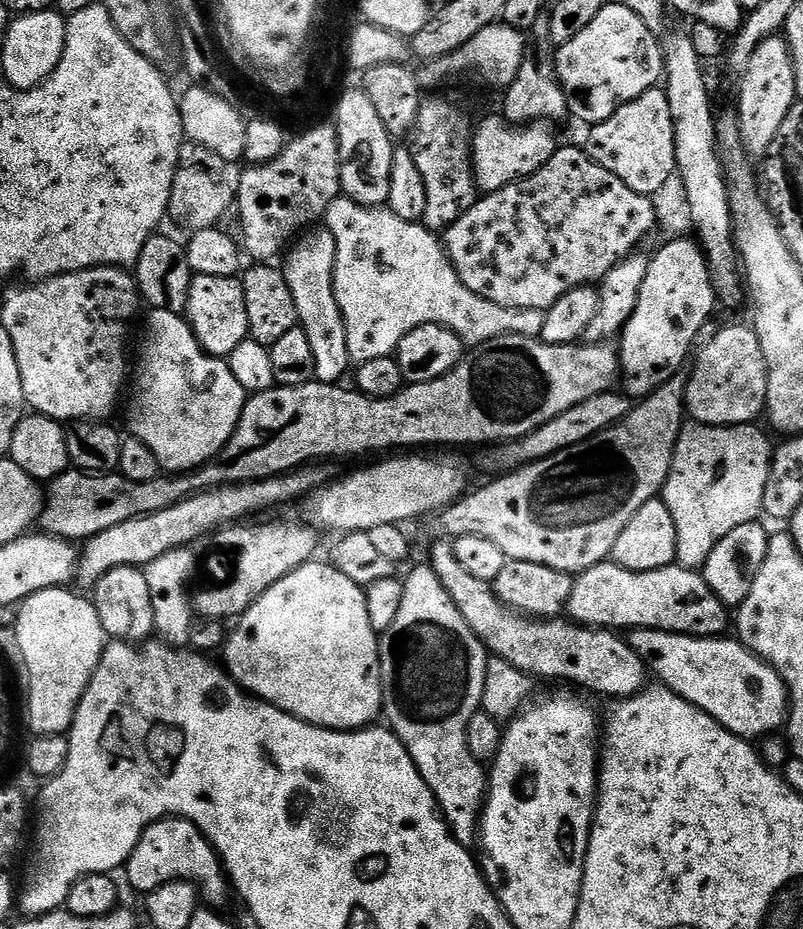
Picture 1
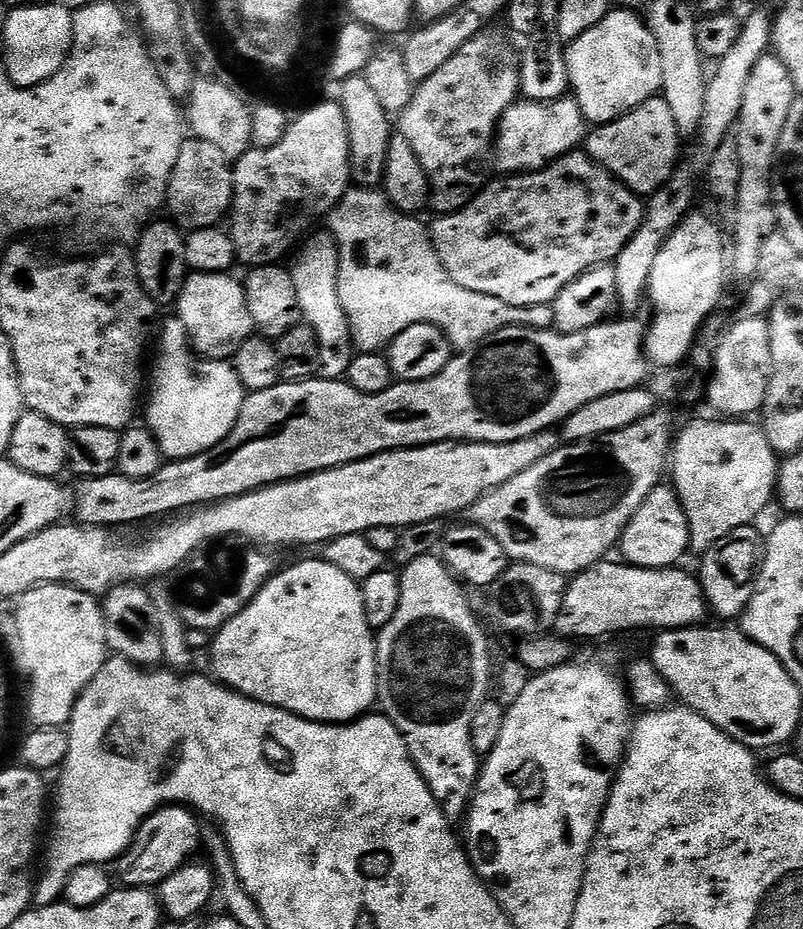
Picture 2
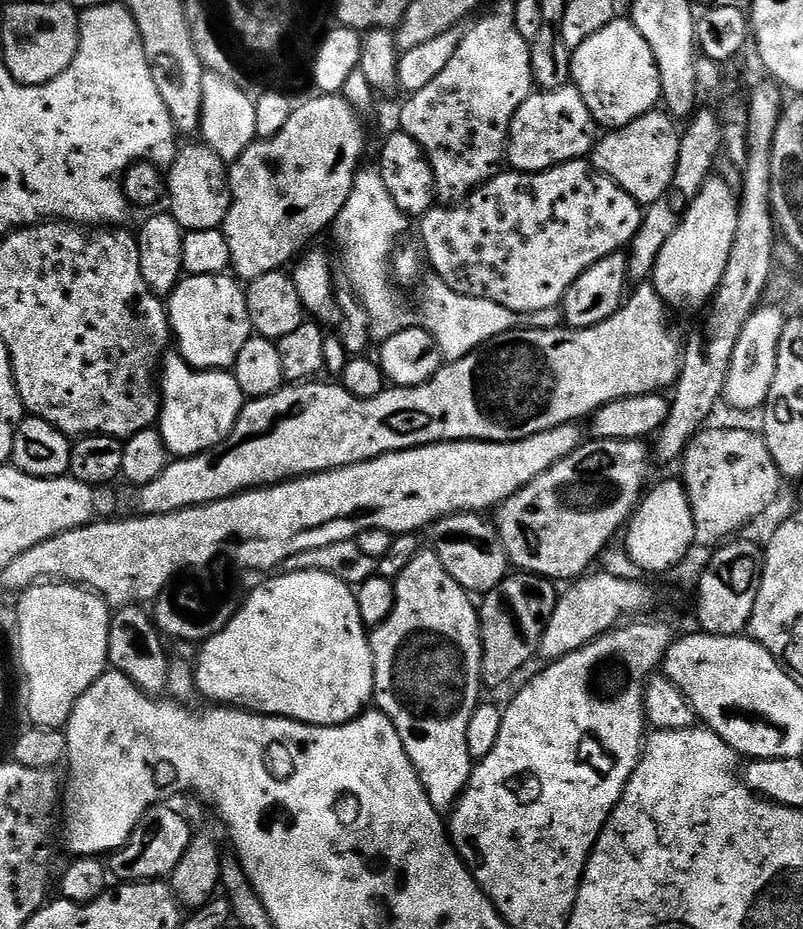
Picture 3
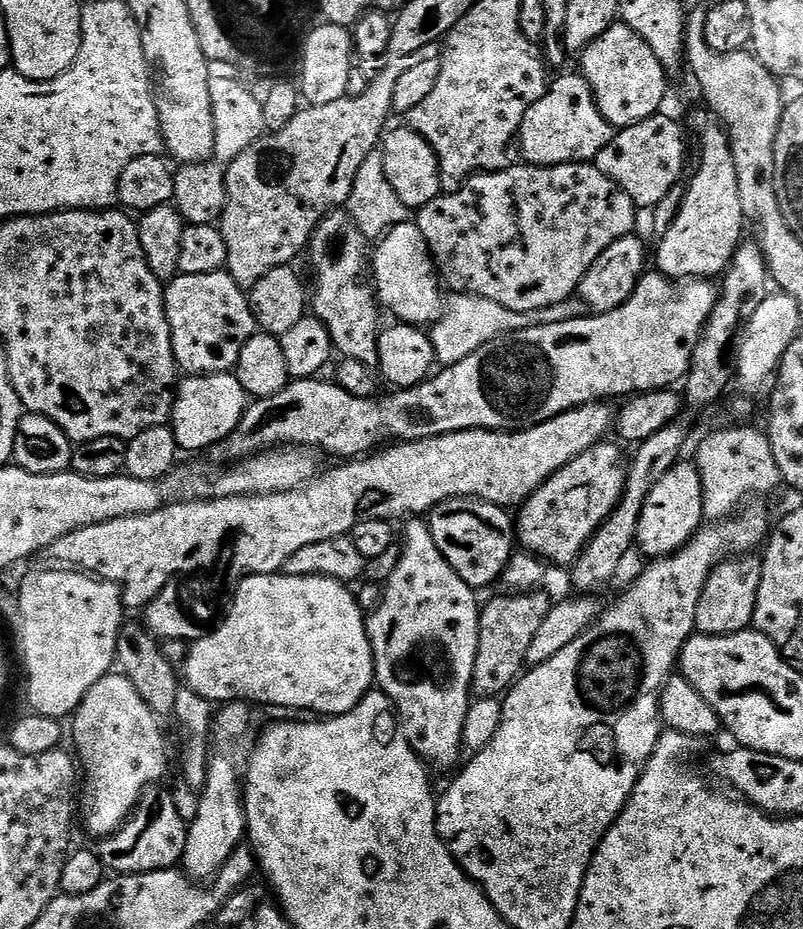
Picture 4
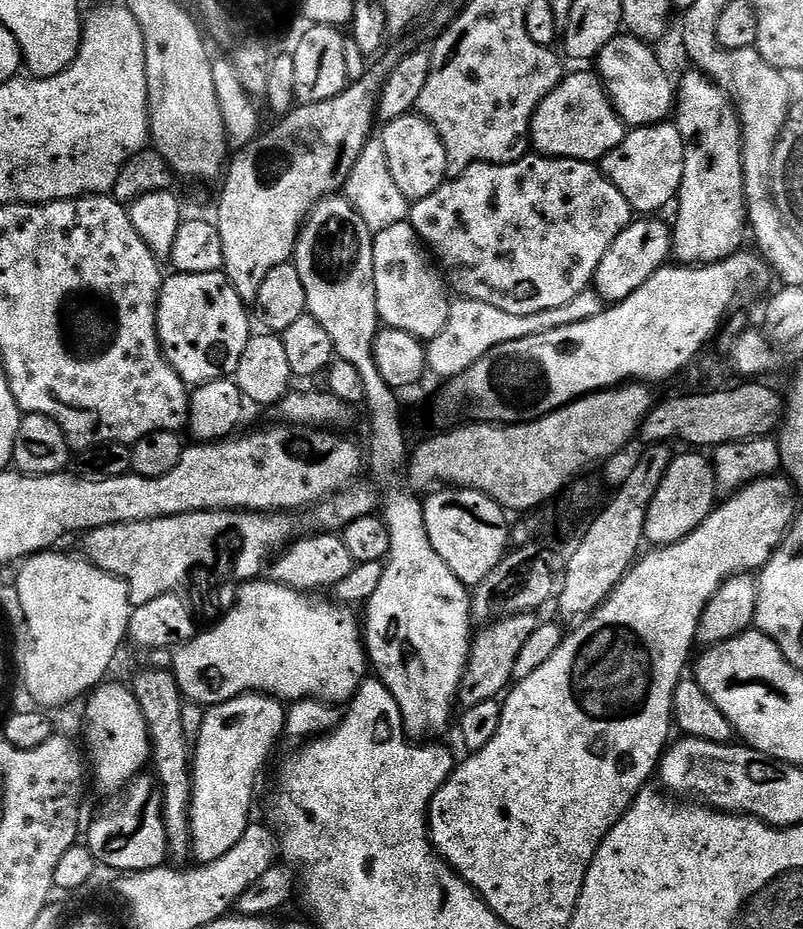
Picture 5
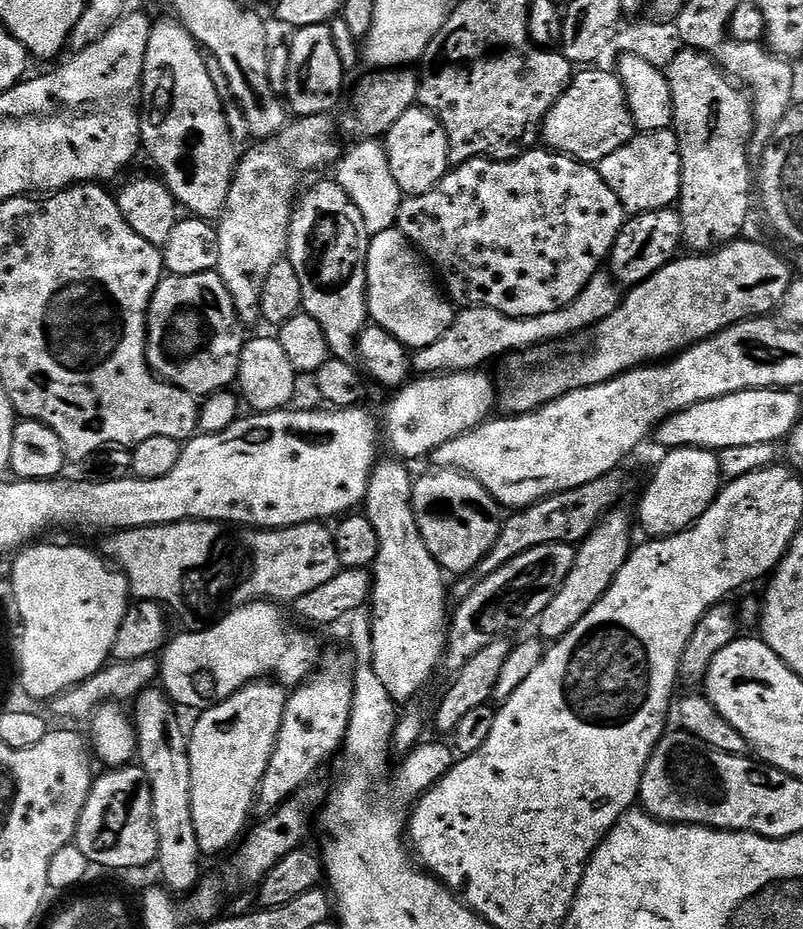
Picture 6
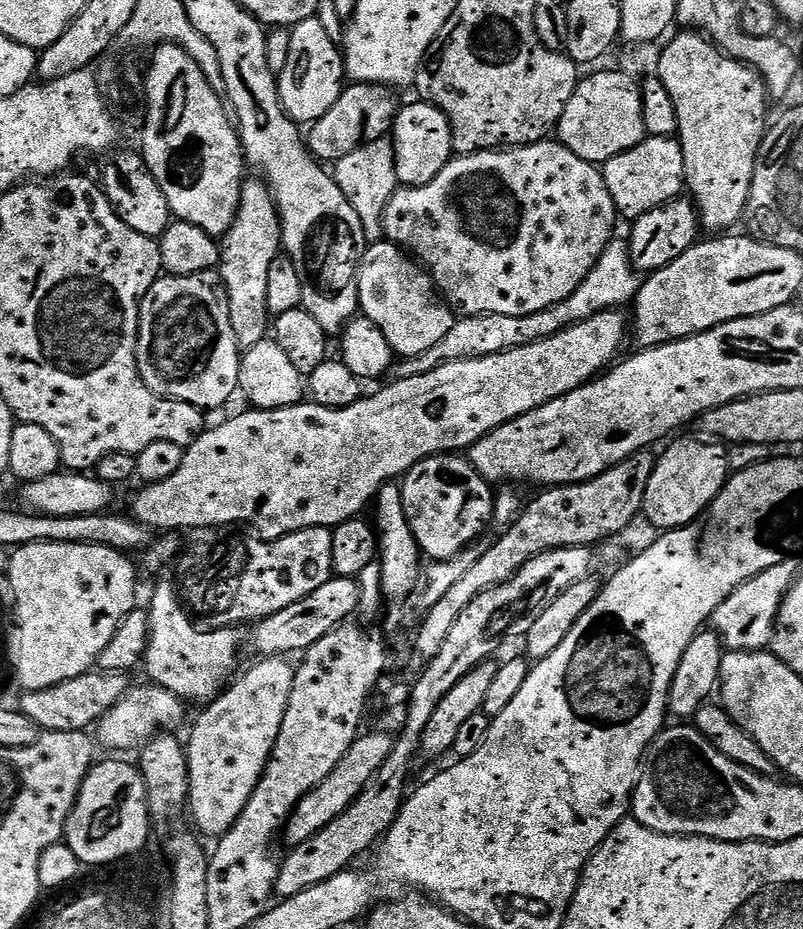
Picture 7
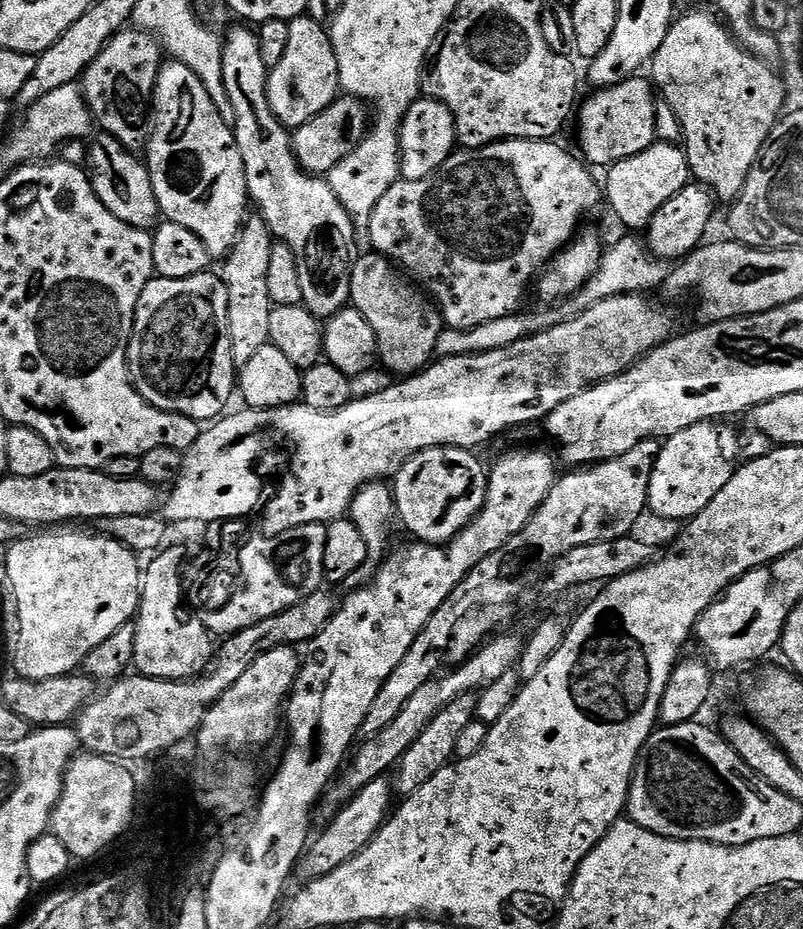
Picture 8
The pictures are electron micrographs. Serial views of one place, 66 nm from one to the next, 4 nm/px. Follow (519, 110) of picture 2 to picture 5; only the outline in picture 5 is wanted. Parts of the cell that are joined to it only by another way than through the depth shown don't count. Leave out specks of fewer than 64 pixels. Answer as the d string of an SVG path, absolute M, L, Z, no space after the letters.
M595 71L565 75L532 115L530 144L539 155L558 160L599 162L624 141L626 125Z

